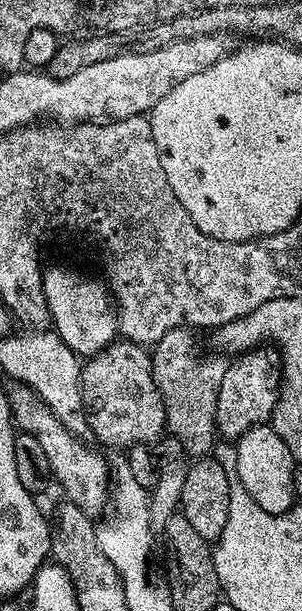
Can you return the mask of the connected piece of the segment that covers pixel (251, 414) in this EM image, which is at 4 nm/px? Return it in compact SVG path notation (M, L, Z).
M263 343L245 353L237 354L230 361L224 379L220 379L220 391L216 399L214 423L219 438L237 442L252 427L267 424L274 416L278 392L282 390L282 355L277 349Z

